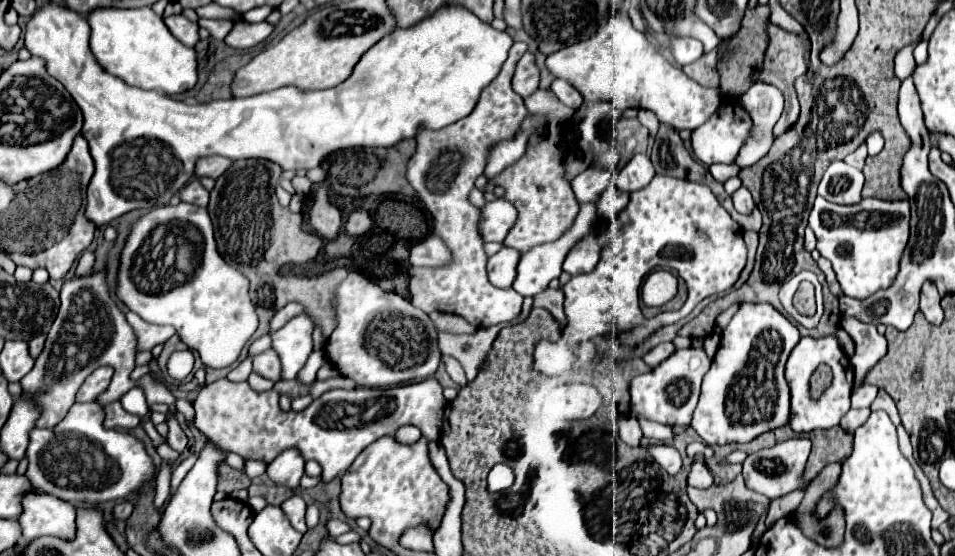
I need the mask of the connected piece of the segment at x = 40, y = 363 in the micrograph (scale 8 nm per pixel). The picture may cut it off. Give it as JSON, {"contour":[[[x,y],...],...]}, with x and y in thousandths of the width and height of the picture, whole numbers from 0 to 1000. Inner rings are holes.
{"contour":[[[99,489],[89,500],[74,500],[64,518],[64,554],[53,583],[43,640],[37,647],[37,658],[26,680],[22,680],[24,709],[32,709],[37,727],[43,734],[43,748],[39,752],[39,770],[55,770],[66,755],[72,734],[79,723],[79,709],[87,683],[102,665],[104,658],[116,658],[118,680],[110,705],[103,716],[107,730],[125,719],[131,705],[146,694],[152,705],[154,727],[173,723],[183,730],[183,712],[164,687],[158,673],[152,673],[146,683],[137,683],[135,673],[141,662],[141,601],[131,576],[131,565],[116,540],[110,514],[110,489]]]}

